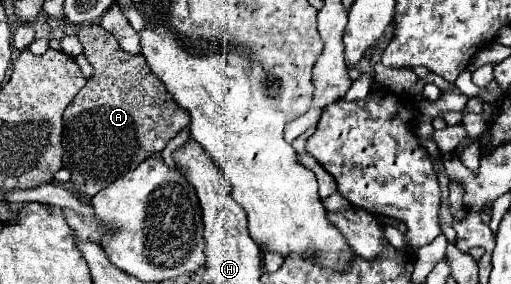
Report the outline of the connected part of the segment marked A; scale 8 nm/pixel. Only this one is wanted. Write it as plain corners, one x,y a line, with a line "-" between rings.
98,24
80,26
78,40
94,74
64,110
62,158
64,168
72,172
70,184
74,186
74,192
88,200
122,176
122,172
136,168
142,160
164,150
168,140
188,128
190,112
174,102
162,80
150,72
142,54
130,56
128,52
122,52
116,38
106,34

